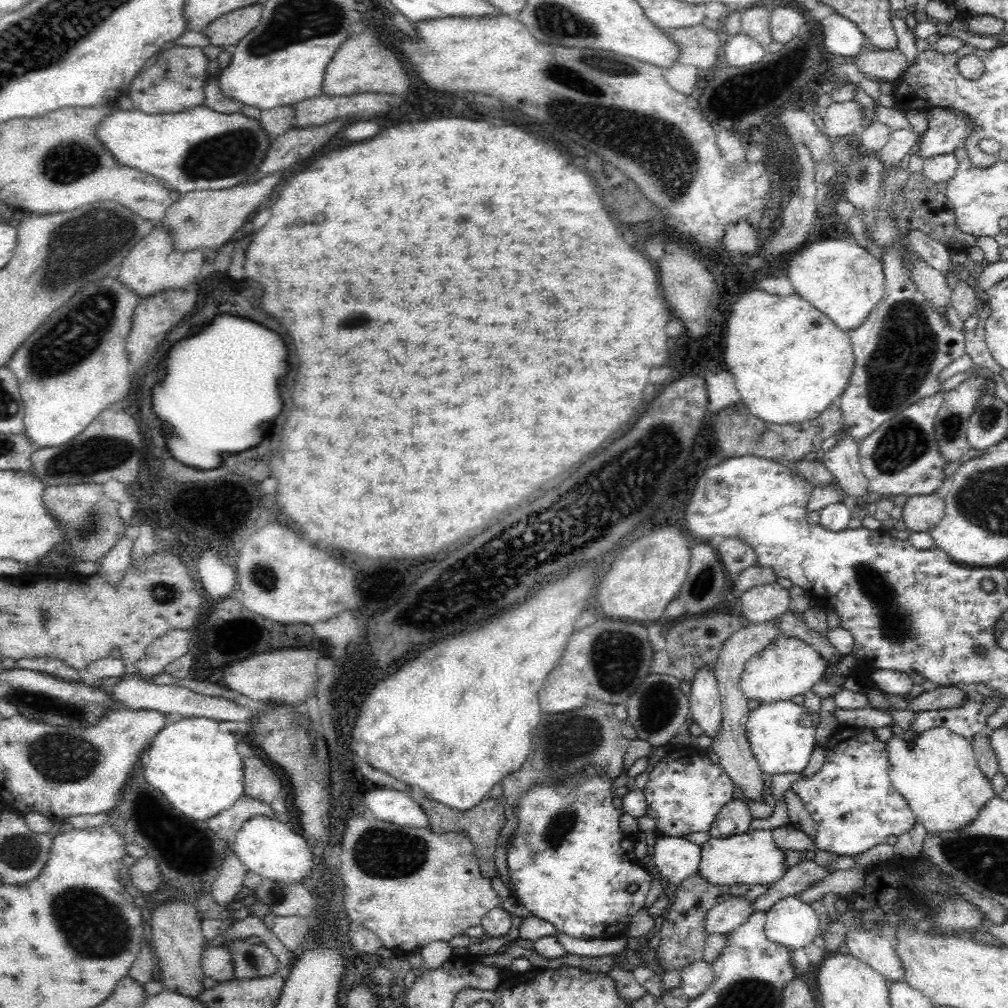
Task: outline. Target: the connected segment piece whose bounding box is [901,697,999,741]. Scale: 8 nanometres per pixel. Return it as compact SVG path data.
M985 697L982 700L970 700L954 708L939 708L915 712L913 722L901 735L906 741L911 740L924 730L934 727L946 727L952 732L971 739L976 734L987 733L990 729L990 718L999 707L993 698Z

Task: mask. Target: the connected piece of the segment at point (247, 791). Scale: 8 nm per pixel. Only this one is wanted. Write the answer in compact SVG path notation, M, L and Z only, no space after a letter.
M260 757L243 758L243 796L270 804L281 795L282 779Z

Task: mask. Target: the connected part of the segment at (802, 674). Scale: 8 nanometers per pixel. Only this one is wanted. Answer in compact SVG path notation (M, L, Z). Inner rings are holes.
M780 636L746 662L740 675L740 689L748 701L758 702L760 705L792 701L796 696L808 693L816 682L823 680L827 665L828 662L804 641Z

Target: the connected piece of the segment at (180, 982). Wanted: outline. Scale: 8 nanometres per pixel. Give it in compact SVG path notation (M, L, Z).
M175 901L154 908L150 925L151 946L164 990L200 1001L200 994L205 990L204 978L207 977L202 969L201 960L208 939L202 935L201 922L197 918L196 907L188 902Z

